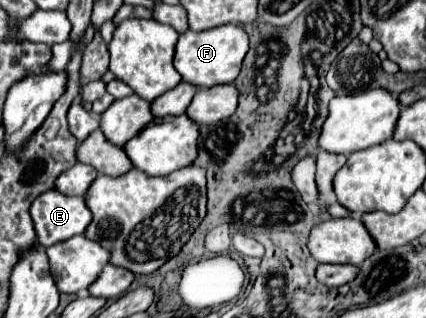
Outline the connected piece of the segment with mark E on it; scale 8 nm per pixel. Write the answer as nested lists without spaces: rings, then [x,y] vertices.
[[[56,189],[46,191],[36,199],[32,203],[30,215],[38,241],[46,247],[62,239],[70,239],[72,235],[84,233],[92,221],[92,213],[86,207],[84,197],[64,195]]]

